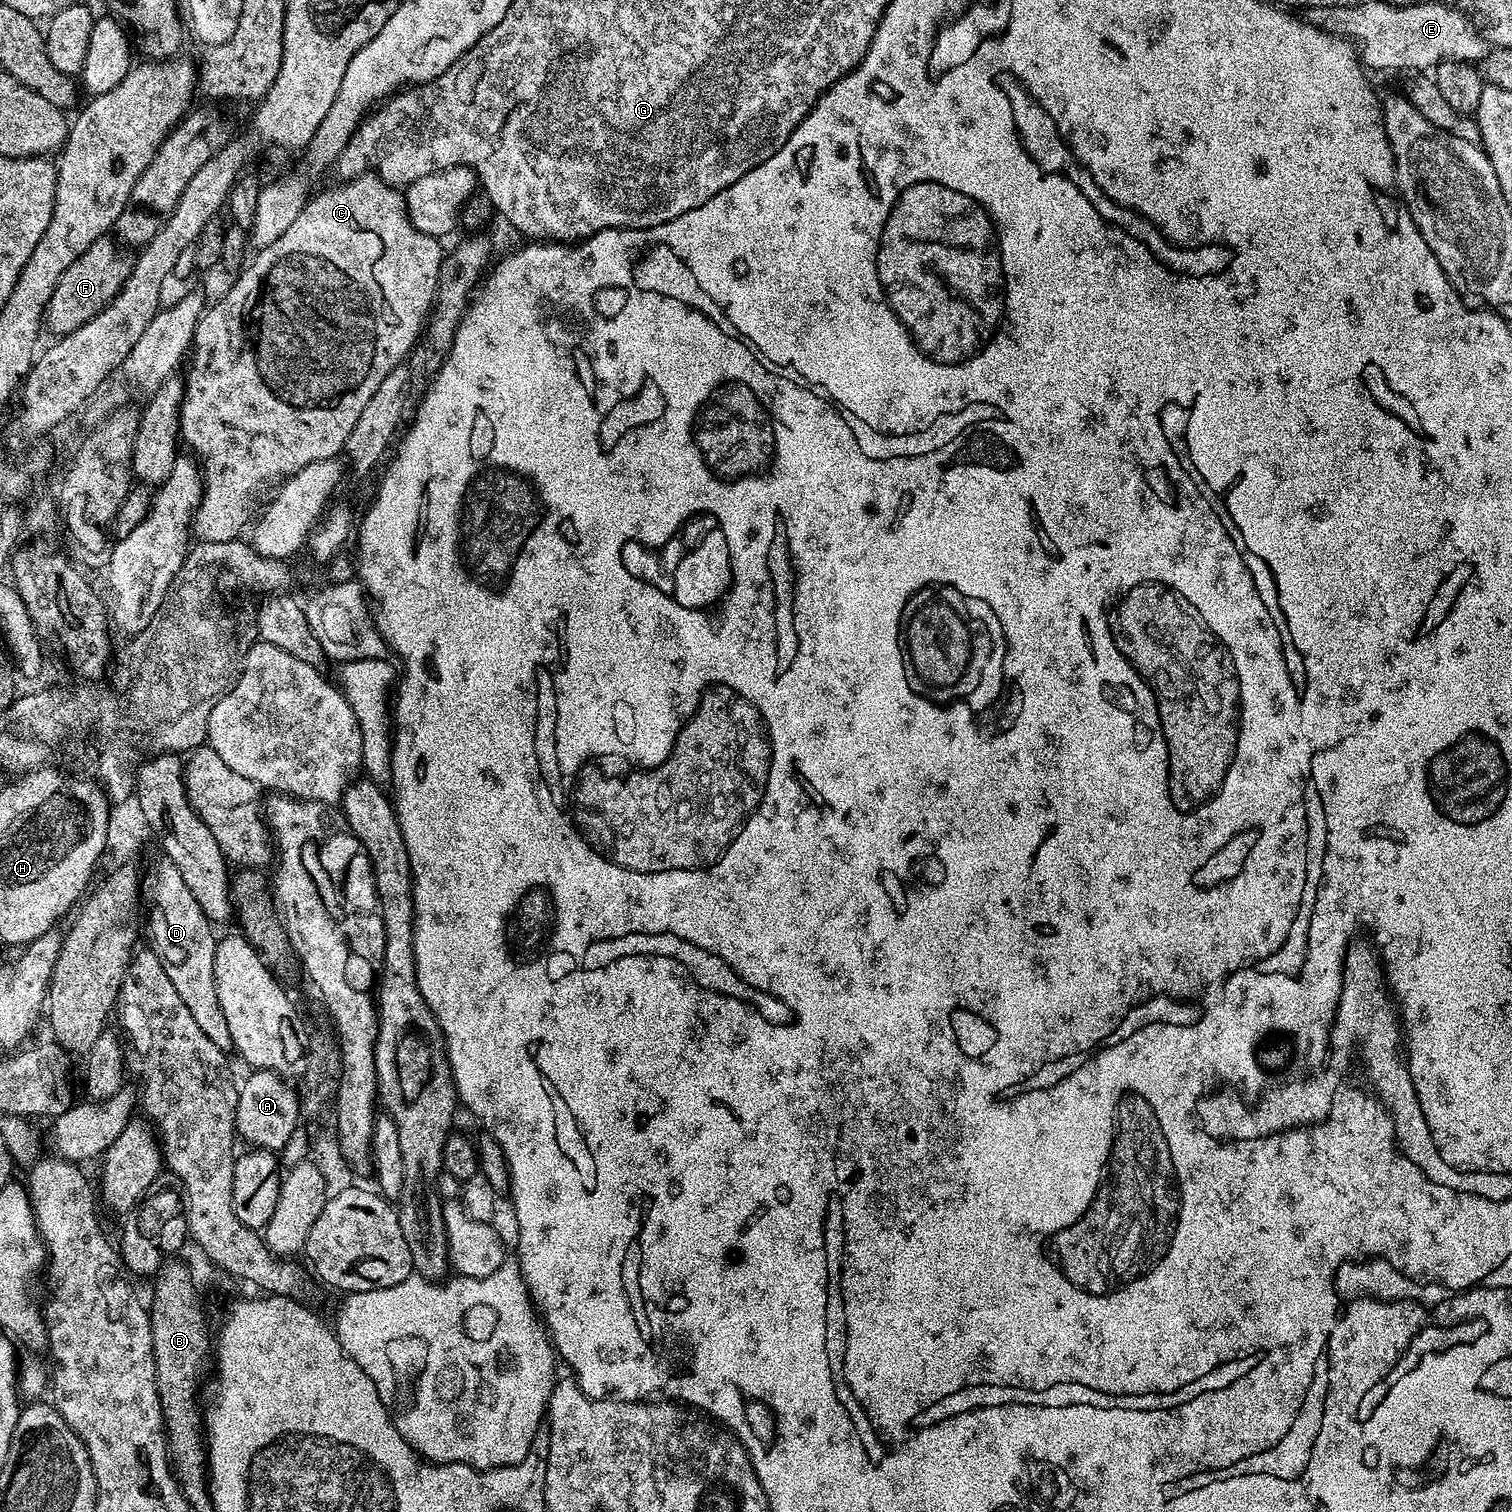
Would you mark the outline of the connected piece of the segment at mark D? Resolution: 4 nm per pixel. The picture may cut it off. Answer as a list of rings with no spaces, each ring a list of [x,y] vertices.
[[[159,858],[142,876],[142,896],[145,901],[152,900],[152,921],[148,928],[152,931],[151,951],[160,957],[166,970],[166,978],[174,982],[178,998],[186,1002],[194,1022],[202,1029],[202,1034],[214,1042],[214,1046],[228,1050],[232,1048],[230,1026],[226,1026],[226,1014],[218,1006],[218,990],[214,982],[214,954],[216,953],[217,933],[212,933],[214,924],[203,913],[194,894],[182,882],[178,866],[166,858]]]

